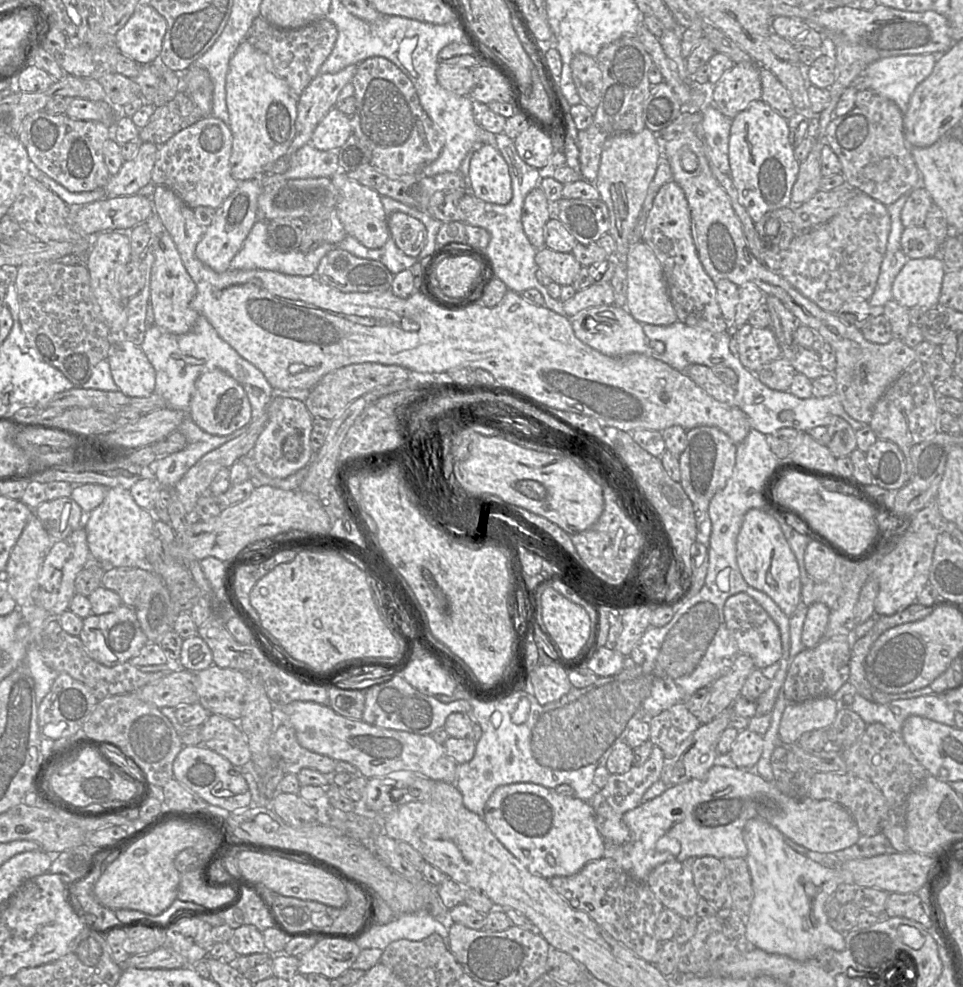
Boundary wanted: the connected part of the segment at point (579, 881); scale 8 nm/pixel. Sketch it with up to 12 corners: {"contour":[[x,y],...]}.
{"contour":[[602,857],[549,879],[576,910],[655,964],[664,909],[649,886]]}

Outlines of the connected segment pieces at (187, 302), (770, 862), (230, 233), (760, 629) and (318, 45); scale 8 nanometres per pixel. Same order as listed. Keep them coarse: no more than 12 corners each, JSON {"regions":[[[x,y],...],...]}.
{"regions":[[[166,230],[151,235],[154,325],[185,334],[195,283]],[[760,818],[743,838],[749,945],[806,961],[845,936],[824,911],[843,870]],[[261,178],[239,181],[195,255],[217,273],[258,221]],[[751,596],[723,614],[739,653],[756,668],[779,662],[779,628]],[[259,16],[246,39],[298,99],[331,53],[326,18],[282,29]]]}

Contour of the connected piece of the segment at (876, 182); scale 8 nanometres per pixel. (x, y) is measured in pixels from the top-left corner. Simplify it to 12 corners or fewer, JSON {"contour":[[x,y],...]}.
{"contour":[[894,101],[824,136],[846,184],[886,206],[920,185]]}

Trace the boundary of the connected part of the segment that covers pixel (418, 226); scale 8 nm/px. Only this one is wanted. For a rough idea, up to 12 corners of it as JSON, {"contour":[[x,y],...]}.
{"contour":[[403,212],[387,218],[390,237],[408,256],[426,243],[425,225]]}

